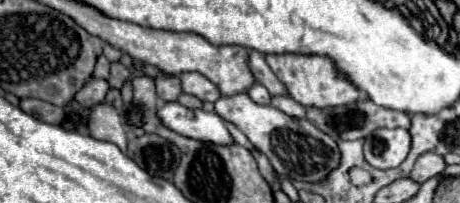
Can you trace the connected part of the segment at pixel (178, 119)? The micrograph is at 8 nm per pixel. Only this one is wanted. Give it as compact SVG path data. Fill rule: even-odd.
M173 101L157 109L157 117L167 129L183 137L209 141L215 145L231 143L231 135L225 129L223 119L217 113L207 113L203 109L187 109L181 103Z

